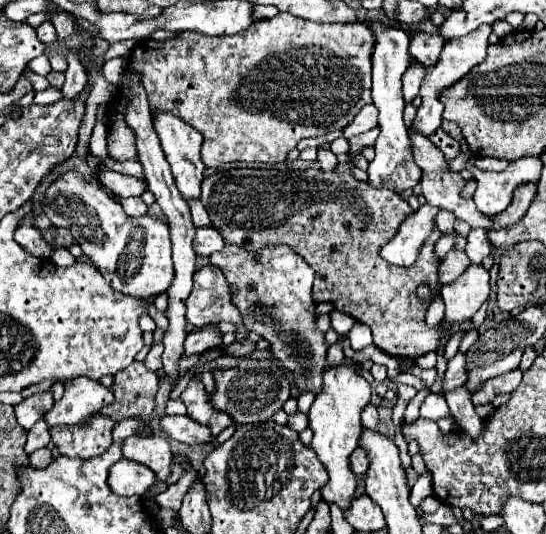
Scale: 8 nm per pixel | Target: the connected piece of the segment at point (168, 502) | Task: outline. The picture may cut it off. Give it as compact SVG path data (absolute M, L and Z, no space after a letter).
M185 462L185 474L175 484L169 484L167 492L163 492L163 494L157 496L157 504L161 508L175 508L175 510L179 510L181 508L181 502L183 502L183 496L193 486L195 476L197 476L195 468L189 462Z

